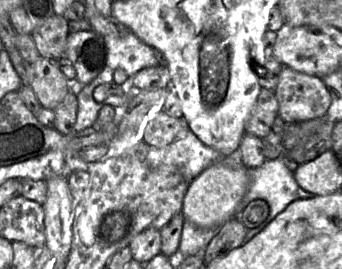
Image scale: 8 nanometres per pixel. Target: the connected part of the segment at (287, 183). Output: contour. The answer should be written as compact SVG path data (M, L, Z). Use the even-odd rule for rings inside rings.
M281 156L272 160L266 159L258 168L248 169L249 187L237 207L236 217L240 220L241 211L249 201L254 199L266 201L269 214L257 227L245 227L245 241L258 234L292 201L313 196L312 193L305 191L295 181L292 172L297 166L298 164L295 161Z

